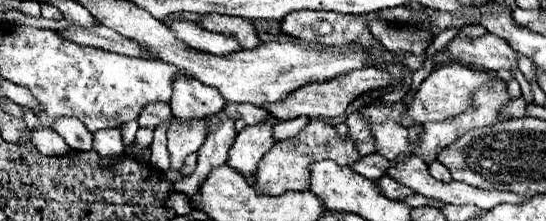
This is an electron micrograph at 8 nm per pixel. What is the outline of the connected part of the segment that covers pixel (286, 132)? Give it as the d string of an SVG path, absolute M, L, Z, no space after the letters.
M298 117L298 119L290 119L290 121L280 121L274 125L274 139L288 139L294 137L294 133L298 133L302 127L306 127L308 119L306 117Z

